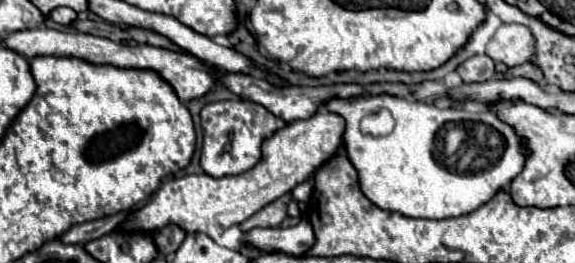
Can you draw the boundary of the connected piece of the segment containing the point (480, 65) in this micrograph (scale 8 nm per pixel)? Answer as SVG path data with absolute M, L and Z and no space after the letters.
M475 55L475 57L467 59L465 63L461 63L457 67L457 73L465 83L489 81L495 75L495 65L487 55Z

